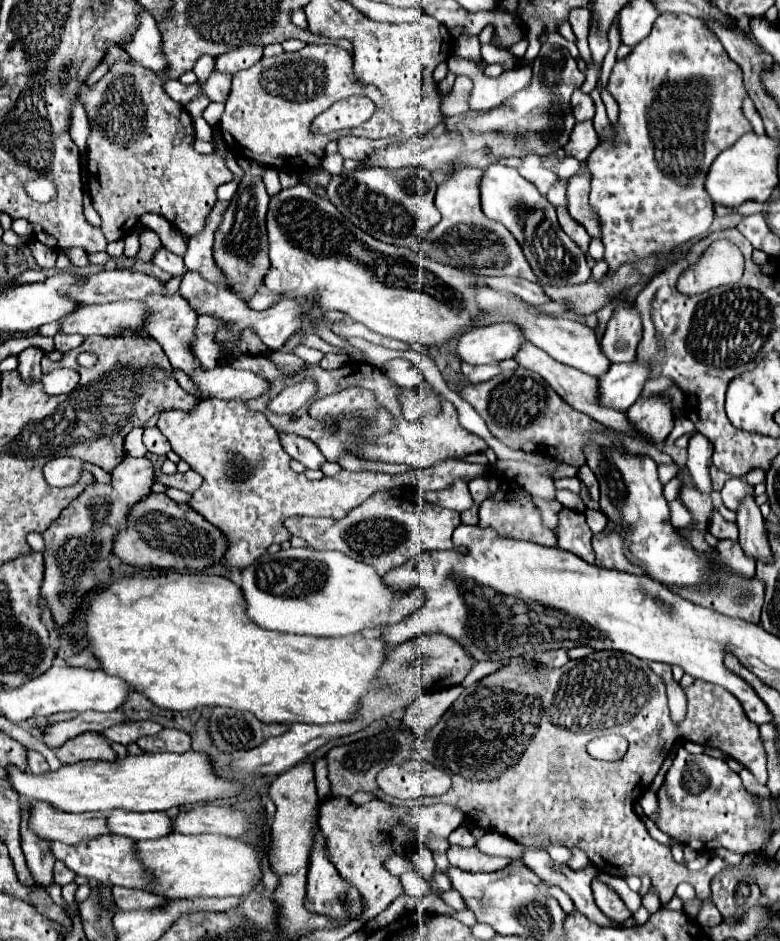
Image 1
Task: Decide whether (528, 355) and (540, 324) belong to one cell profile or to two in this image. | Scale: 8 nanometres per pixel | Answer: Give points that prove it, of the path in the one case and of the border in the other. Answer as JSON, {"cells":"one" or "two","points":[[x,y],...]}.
{"cells":"two","points":[[525,341],[529,341],[532,345],[539,347],[542,351],[548,353],[552,359],[560,363],[575,367],[588,375],[597,376]]}

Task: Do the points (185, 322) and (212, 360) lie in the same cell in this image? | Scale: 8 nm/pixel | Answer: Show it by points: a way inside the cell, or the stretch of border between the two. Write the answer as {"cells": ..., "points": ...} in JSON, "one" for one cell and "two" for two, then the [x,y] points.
{"cells":"two","points":[[199,316],[194,331],[194,338],[192,339],[192,342],[189,344],[189,350],[192,352],[192,355],[199,361],[199,364],[201,366]]}

